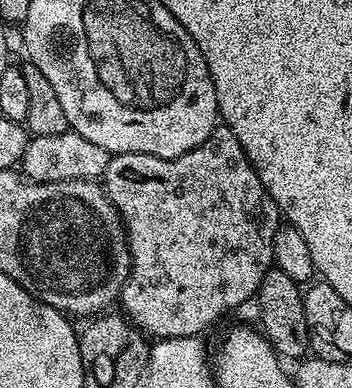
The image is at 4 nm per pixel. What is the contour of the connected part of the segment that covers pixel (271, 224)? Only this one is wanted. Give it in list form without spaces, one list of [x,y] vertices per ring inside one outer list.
[[[217,125],[190,153],[182,153],[182,157],[163,159],[146,153],[126,153],[125,155],[112,155],[108,161],[108,167],[102,176],[102,186],[110,197],[110,201],[116,207],[120,220],[124,222],[128,251],[132,254],[132,268],[124,287],[120,291],[119,306],[124,306],[127,322],[131,323],[137,331],[145,336],[157,339],[173,339],[174,337],[203,336],[207,327],[212,327],[223,315],[231,313],[235,307],[240,307],[244,302],[255,300],[256,291],[262,285],[262,277],[266,277],[268,271],[273,270],[274,264],[274,233],[282,225],[282,216],[276,208],[276,203],[268,195],[268,190],[262,185],[256,170],[250,165],[242,145],[238,145],[238,137],[229,127]]]

